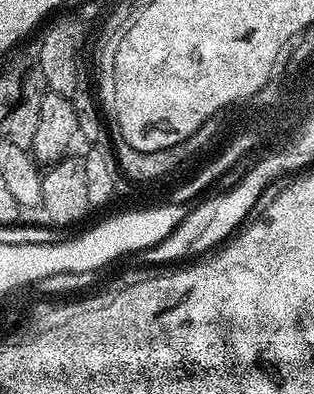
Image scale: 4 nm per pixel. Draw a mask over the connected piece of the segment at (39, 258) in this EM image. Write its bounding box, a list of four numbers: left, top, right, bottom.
[28,202,186,277]

